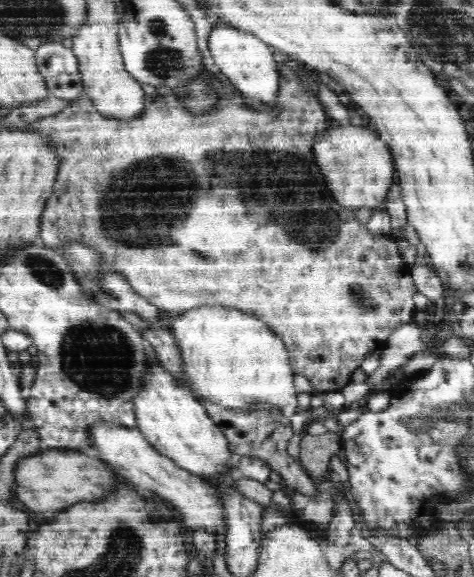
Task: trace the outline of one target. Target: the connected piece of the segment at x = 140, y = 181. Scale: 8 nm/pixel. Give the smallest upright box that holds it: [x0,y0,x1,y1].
[28,64,417,392]

